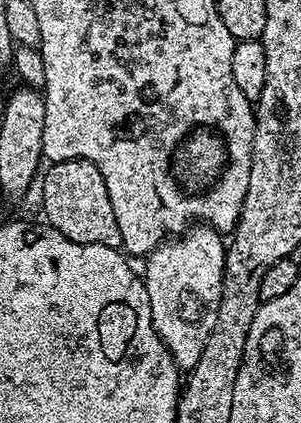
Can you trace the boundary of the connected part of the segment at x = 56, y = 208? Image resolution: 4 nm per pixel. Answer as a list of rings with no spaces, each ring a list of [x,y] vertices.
[[[79,158],[56,162],[45,167],[40,186],[41,182],[42,210],[46,213],[45,221],[52,229],[76,244],[121,247],[116,212],[112,212],[112,200],[108,196],[108,188],[104,188],[104,176],[100,176],[100,168],[96,168],[96,164]]]

